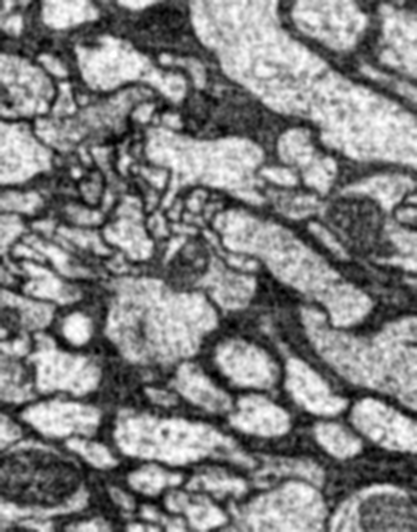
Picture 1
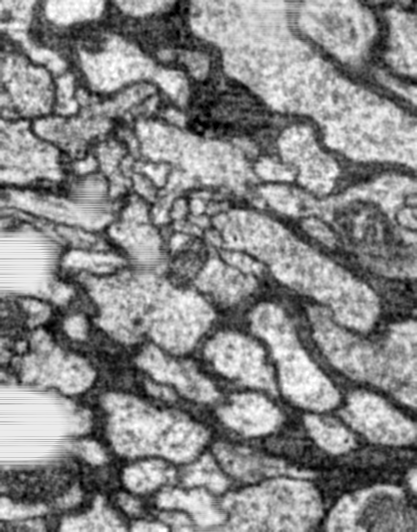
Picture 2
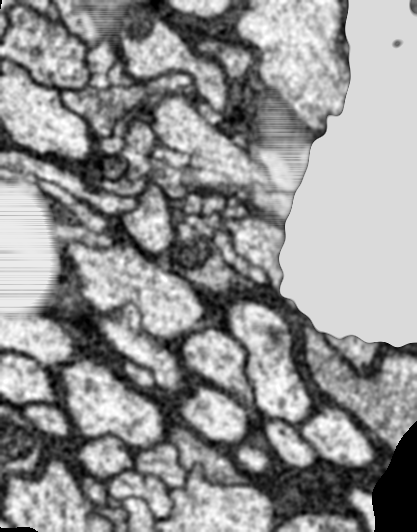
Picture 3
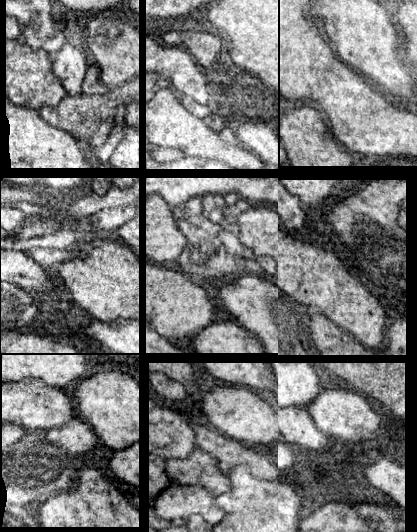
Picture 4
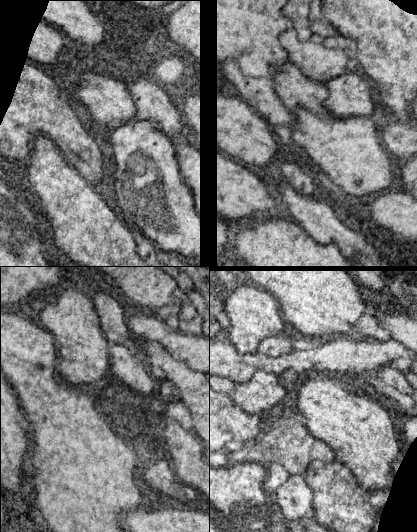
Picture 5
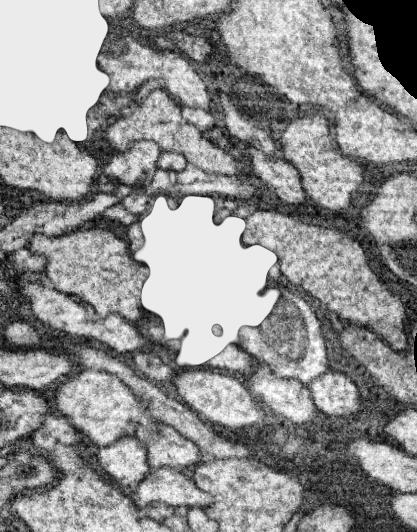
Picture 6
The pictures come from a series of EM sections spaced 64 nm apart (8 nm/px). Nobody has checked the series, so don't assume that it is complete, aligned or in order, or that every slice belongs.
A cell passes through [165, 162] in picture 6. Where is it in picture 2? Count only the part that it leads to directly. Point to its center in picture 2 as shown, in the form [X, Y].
[157, 173]

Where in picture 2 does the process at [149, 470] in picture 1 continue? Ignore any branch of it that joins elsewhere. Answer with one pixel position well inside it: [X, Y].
[146, 477]

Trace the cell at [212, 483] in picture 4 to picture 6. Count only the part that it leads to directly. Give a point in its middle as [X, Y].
[168, 448]

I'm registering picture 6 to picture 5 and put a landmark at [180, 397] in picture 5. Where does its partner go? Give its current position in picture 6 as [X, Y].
[200, 133]

